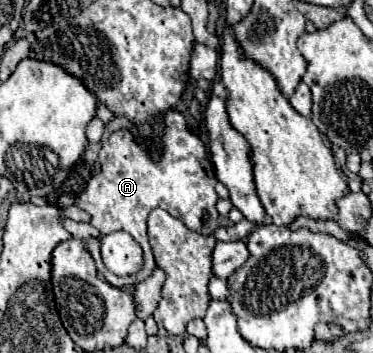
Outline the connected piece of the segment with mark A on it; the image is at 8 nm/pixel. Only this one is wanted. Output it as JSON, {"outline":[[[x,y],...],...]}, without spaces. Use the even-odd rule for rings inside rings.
{"outline":[[[169,110],[163,120],[165,120],[165,130],[159,142],[155,144],[155,150],[145,142],[139,142],[131,130],[123,128],[113,132],[99,152],[101,172],[89,180],[85,188],[87,194],[83,196],[83,200],[81,196],[77,198],[77,204],[91,214],[91,224],[99,232],[125,230],[133,234],[139,246],[143,248],[143,268],[127,278],[109,274],[101,258],[93,258],[97,262],[97,270],[113,286],[137,284],[153,272],[155,260],[147,240],[147,216],[153,208],[161,206],[173,218],[189,226],[189,230],[199,234],[213,234],[215,228],[219,226],[219,214],[215,210],[215,202],[219,198],[215,194],[217,178],[213,164],[207,158],[205,144],[187,130],[185,118],[177,110]]]}

